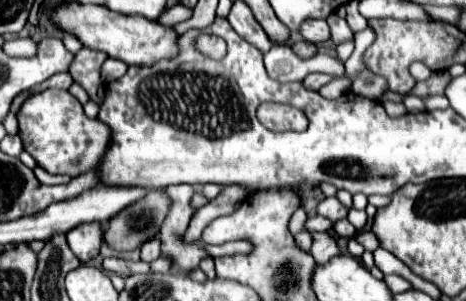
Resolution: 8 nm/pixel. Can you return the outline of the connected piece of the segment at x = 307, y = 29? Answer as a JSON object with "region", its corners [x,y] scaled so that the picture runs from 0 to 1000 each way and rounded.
{"region":[[[659,63],[646,76],[642,90],[642,110],[655,136],[663,143],[689,143],[689,136],[702,136],[706,130],[706,96],[702,96],[702,76],[693,63]]]}

